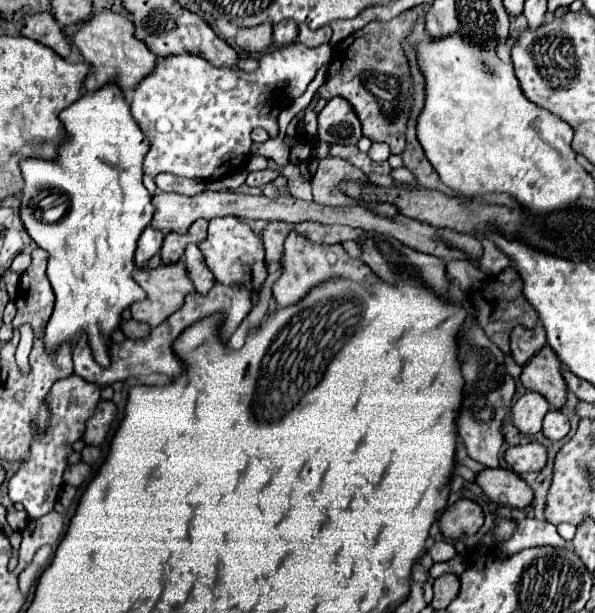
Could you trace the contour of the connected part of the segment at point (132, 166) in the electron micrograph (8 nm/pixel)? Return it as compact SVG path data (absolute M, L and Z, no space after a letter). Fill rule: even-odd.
M106 85L94 93L86 93L80 101L72 103L60 113L70 139L62 143L56 161L26 159L20 163L24 175L24 189L20 195L20 215L30 237L48 251L48 279L56 295L52 317L46 325L44 345L46 353L54 353L62 343L74 345L80 335L88 337L92 357L98 365L110 365L110 337L122 323L122 311L138 299L144 299L144 289L134 281L134 253L142 231L154 215L150 193L142 185L142 159L148 153L148 141L130 115L130 105L116 85ZM64 199L64 215L56 223L42 219L44 211L58 209Z

